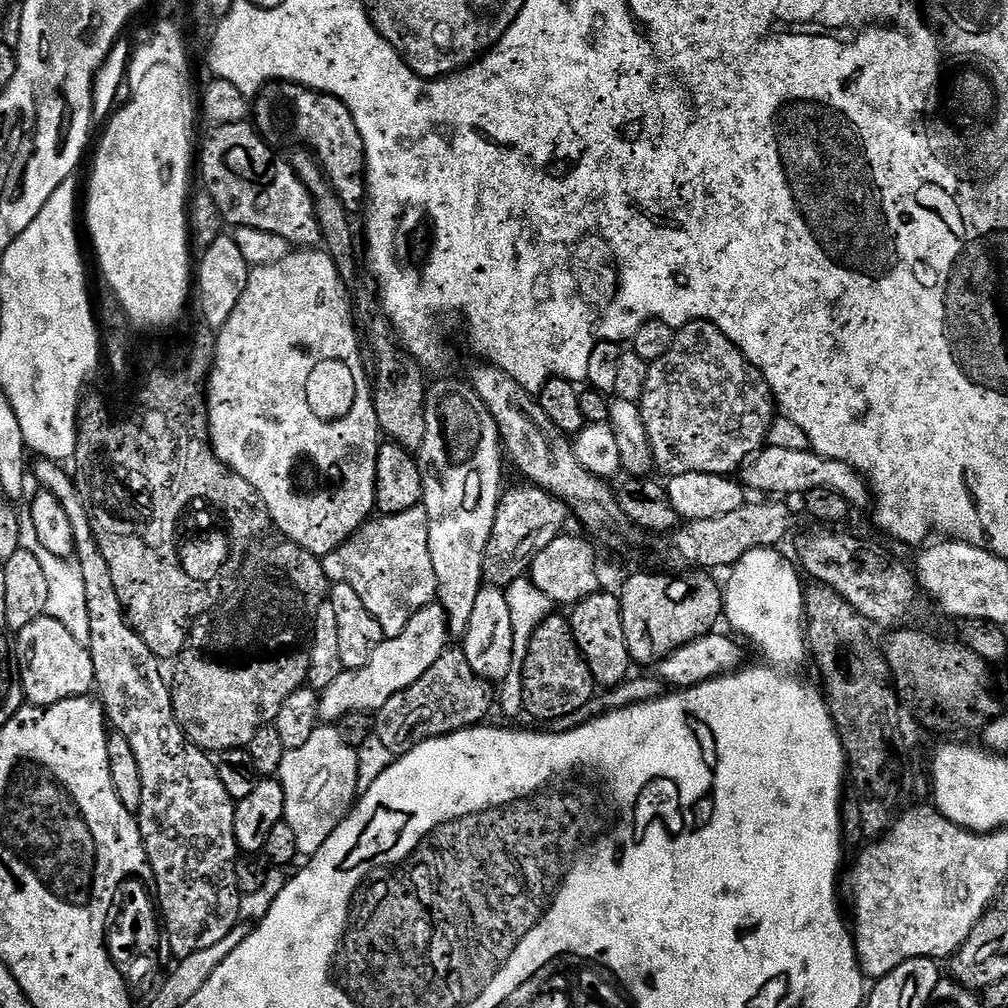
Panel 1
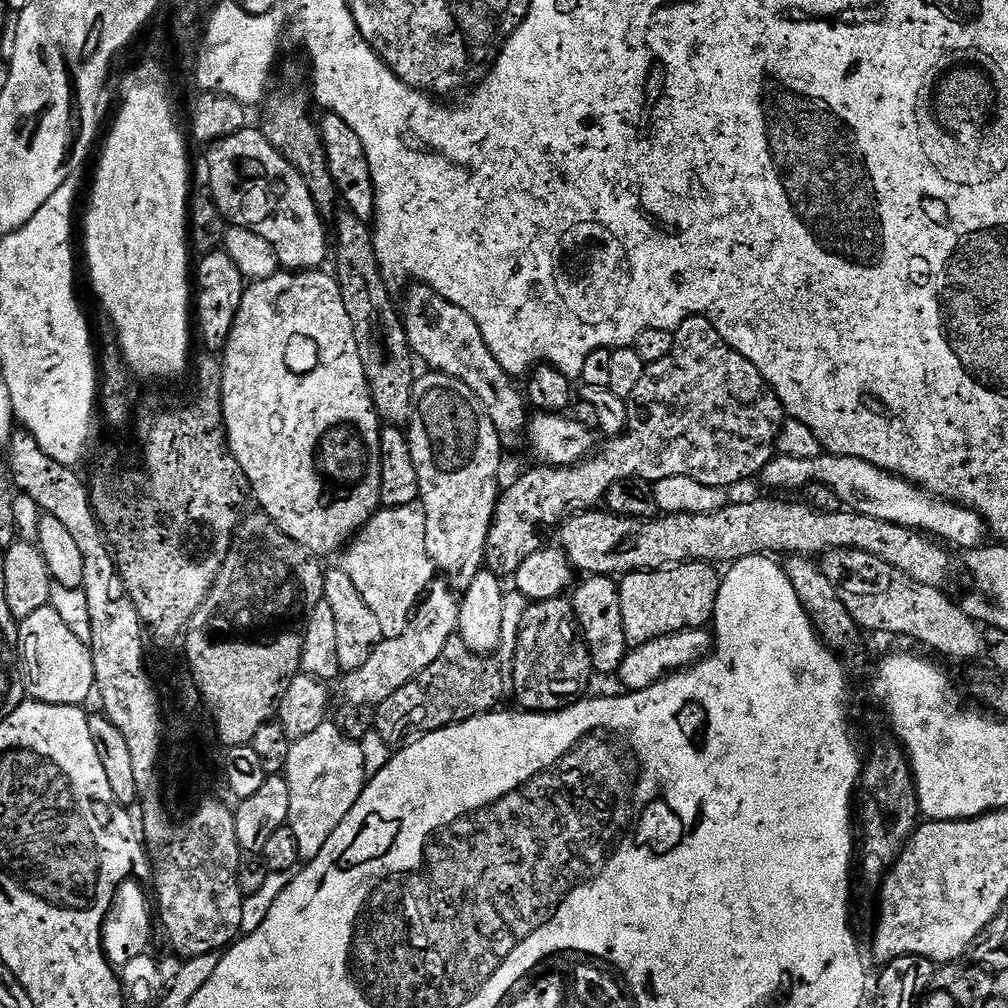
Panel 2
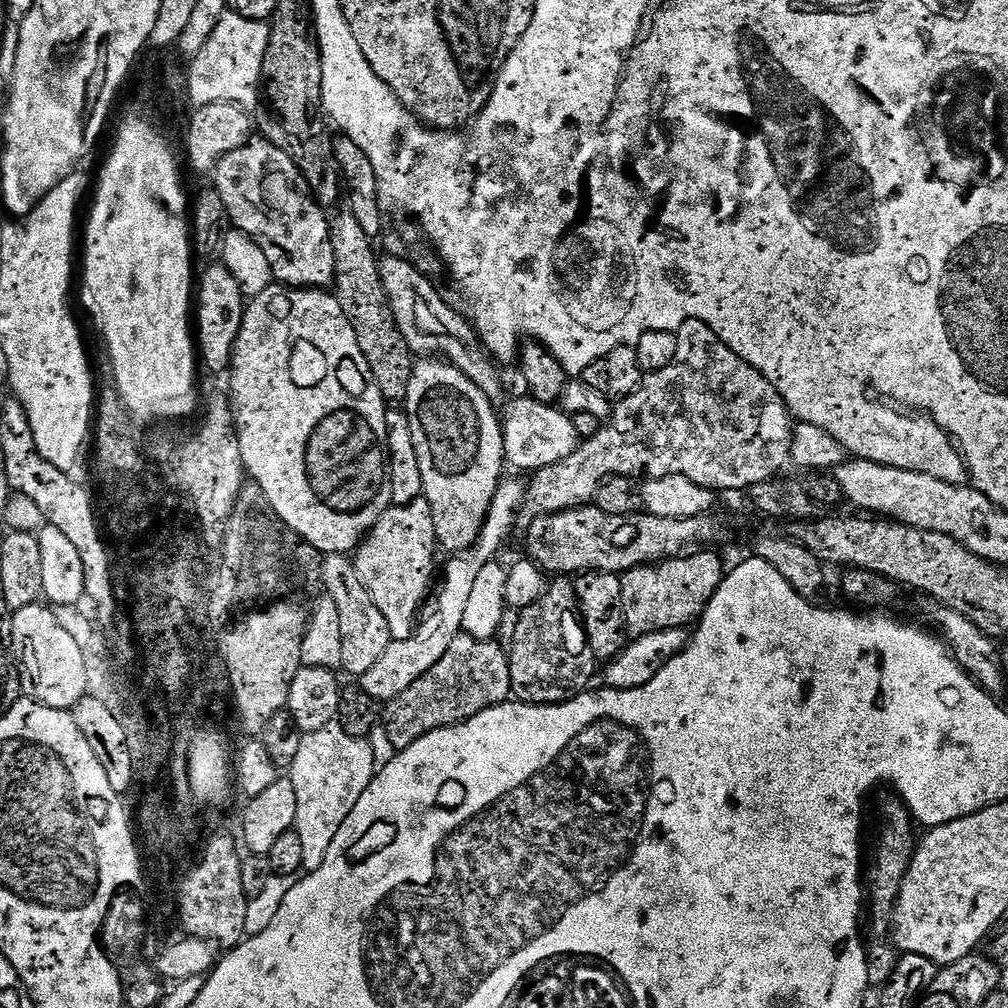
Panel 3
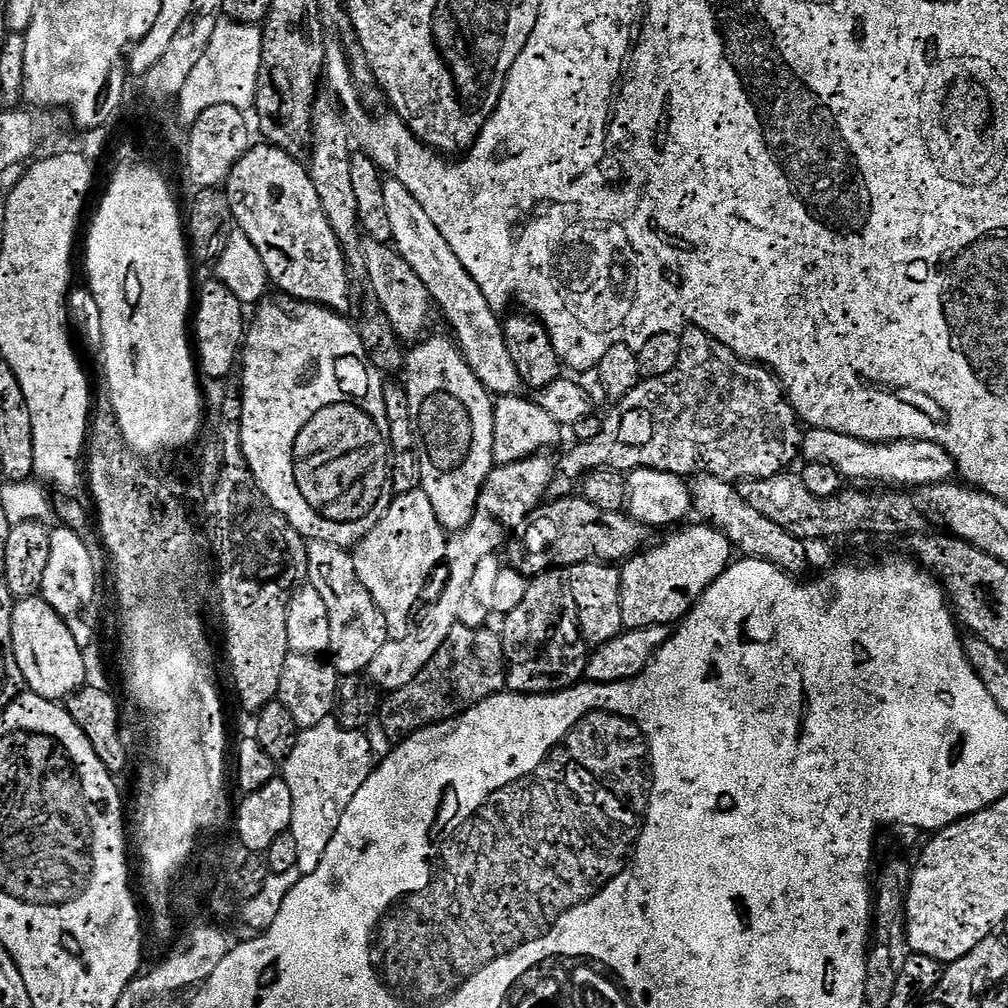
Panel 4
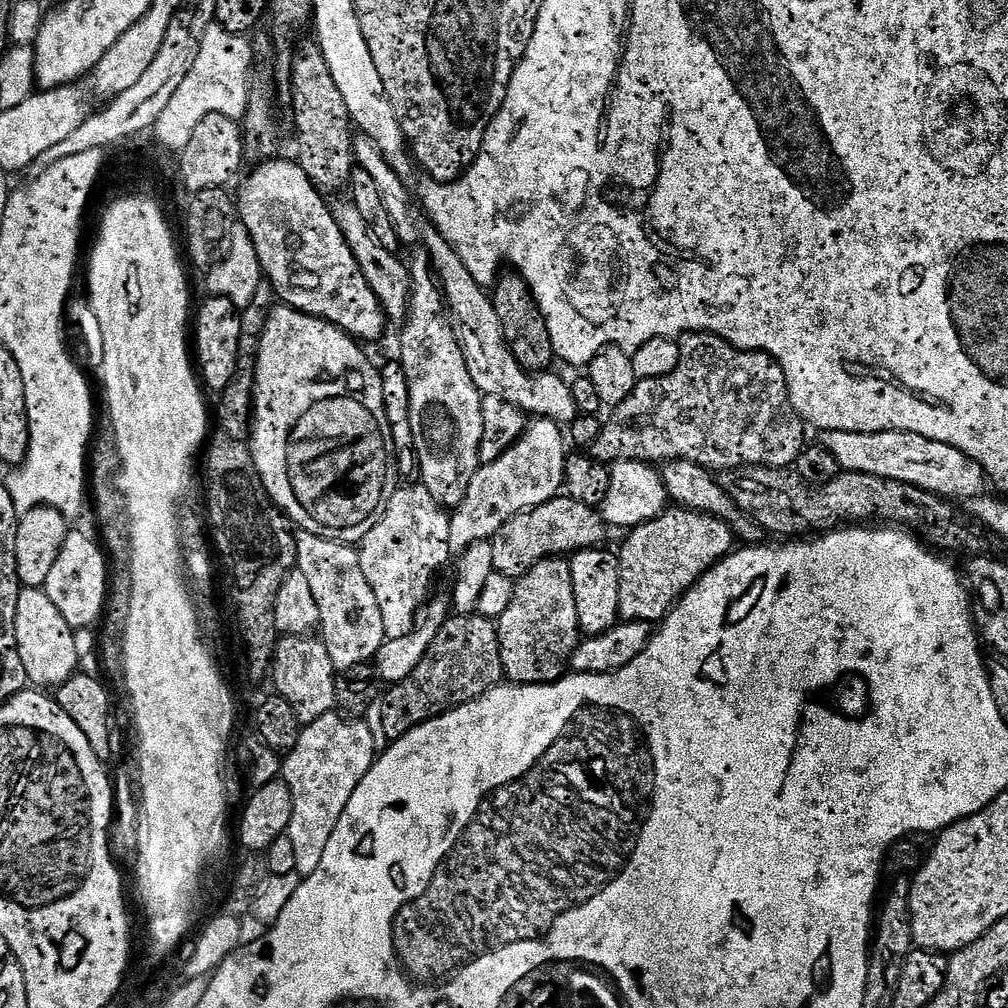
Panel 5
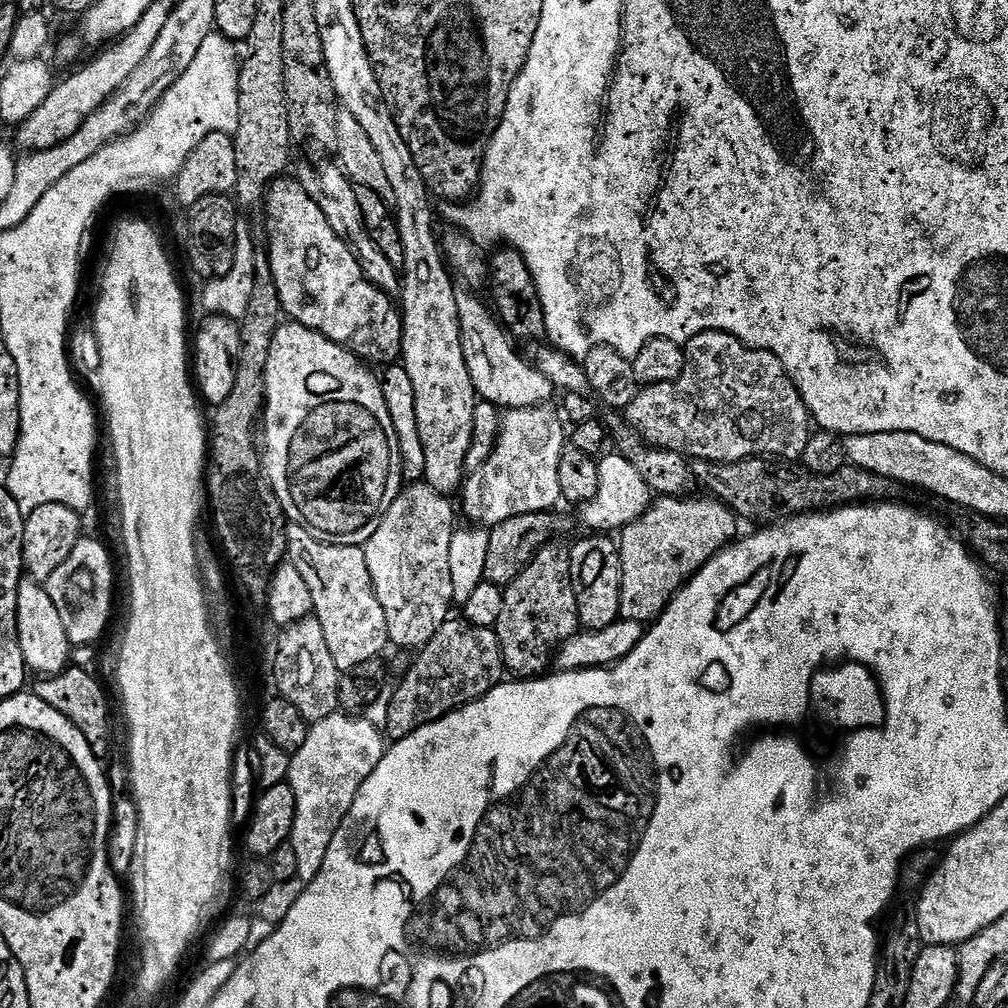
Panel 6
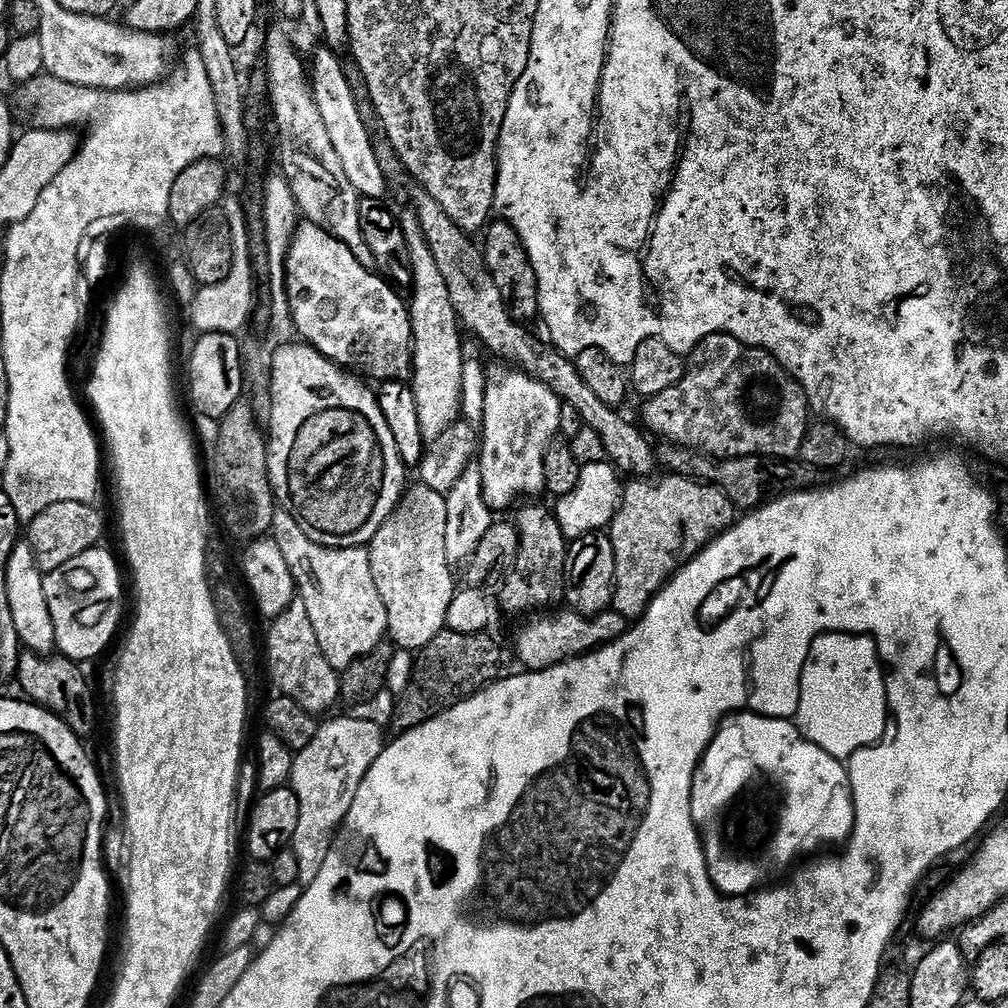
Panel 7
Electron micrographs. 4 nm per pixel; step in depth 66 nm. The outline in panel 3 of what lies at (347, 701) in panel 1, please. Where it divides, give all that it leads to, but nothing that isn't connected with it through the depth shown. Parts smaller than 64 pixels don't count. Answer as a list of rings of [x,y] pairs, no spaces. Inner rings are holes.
[[[501,479],[496,487],[488,513],[484,519],[482,530],[478,538],[472,543],[467,552],[462,552],[451,557],[452,561],[444,568],[444,585],[440,588],[440,597],[436,600],[436,605],[432,608],[432,613],[428,617],[421,619],[415,625],[410,638],[397,640],[388,645],[386,654],[366,670],[366,674],[359,677],[359,687],[366,694],[370,694],[378,702],[387,702],[398,698],[402,690],[407,690],[413,682],[418,682],[442,654],[450,647],[450,642],[454,642],[456,636],[462,632],[462,610],[466,610],[466,601],[470,598],[470,589],[474,587],[474,581],[478,579],[478,570],[482,566],[493,563],[500,552],[500,547],[508,540],[508,534],[522,512],[524,502],[525,481]]]

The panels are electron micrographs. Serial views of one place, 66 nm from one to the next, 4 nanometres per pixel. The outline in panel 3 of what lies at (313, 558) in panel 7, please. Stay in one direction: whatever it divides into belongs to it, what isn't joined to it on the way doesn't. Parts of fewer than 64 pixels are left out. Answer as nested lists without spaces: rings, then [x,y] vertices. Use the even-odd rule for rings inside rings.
[[[328,554],[323,557],[322,575],[326,581],[323,595],[334,602],[338,610],[338,630],[340,631],[340,668],[348,671],[353,678],[359,678],[386,654],[388,645],[393,643],[390,626],[382,618],[382,610],[374,606],[374,598],[362,586],[356,573],[356,565],[347,555]]]

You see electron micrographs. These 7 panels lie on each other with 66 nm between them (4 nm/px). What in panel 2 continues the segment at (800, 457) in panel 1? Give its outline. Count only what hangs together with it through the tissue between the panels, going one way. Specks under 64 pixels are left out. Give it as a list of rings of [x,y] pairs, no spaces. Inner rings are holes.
[[[777,454],[764,467],[763,480],[768,488],[785,488],[788,492],[794,491],[795,488],[803,490],[810,484],[830,486],[830,490],[838,494],[845,509],[866,514],[866,518],[878,518],[882,522],[894,522],[898,526],[915,528],[917,532],[925,533],[953,549],[985,547],[984,536],[989,535],[984,517],[972,508],[966,508],[963,504],[954,504],[950,500],[941,500],[939,496],[924,491],[902,476],[882,470],[870,462],[862,462],[862,458],[821,454],[811,460]]]

